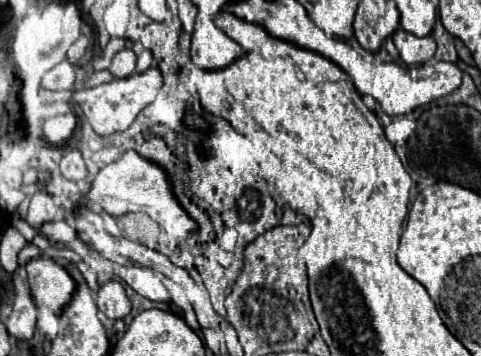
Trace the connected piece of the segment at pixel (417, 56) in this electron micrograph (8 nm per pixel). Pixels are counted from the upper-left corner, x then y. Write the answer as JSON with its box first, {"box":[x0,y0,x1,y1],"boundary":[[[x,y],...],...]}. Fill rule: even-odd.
{"box":[393,29,437,65],"boundary":[[[403,29],[395,31],[393,43],[399,49],[399,55],[401,55],[403,63],[407,63],[407,65],[427,63],[429,59],[433,59],[435,49],[437,49],[433,37],[429,37],[429,35],[427,37],[417,37],[417,35],[411,35]]]}

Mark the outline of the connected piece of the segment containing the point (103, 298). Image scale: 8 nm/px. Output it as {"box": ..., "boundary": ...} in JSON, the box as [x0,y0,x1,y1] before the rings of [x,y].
{"box":[95,279,131,319],"boundary":[[[117,279],[107,281],[97,289],[95,303],[99,311],[103,311],[109,319],[123,319],[131,311],[131,299],[125,291],[125,285]]]}

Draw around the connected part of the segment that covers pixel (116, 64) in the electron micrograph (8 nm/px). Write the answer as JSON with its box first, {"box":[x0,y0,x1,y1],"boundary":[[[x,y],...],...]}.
{"box":[109,49,135,77],"boundary":[[[123,49],[119,53],[115,53],[109,71],[113,73],[113,77],[127,77],[135,73],[135,53],[131,49]]]}

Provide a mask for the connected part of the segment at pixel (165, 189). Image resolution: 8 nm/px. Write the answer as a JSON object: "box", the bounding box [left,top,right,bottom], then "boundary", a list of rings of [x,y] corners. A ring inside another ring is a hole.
{"box":[79,151,197,239],"boundary":[[[127,151],[121,159],[117,159],[115,163],[111,163],[107,167],[103,167],[99,171],[99,175],[95,177],[95,181],[91,183],[91,189],[85,195],[79,195],[79,197],[83,197],[85,201],[93,201],[93,203],[101,205],[103,211],[107,211],[107,213],[117,213],[117,215],[123,215],[127,211],[145,213],[153,221],[157,221],[159,227],[165,233],[175,233],[175,239],[183,239],[191,231],[197,229],[195,221],[173,199],[173,195],[169,191],[169,183],[165,179],[163,171],[157,165],[143,159],[141,155],[137,155],[135,151],[133,153]],[[137,163],[139,163],[139,171],[137,171]]]}

